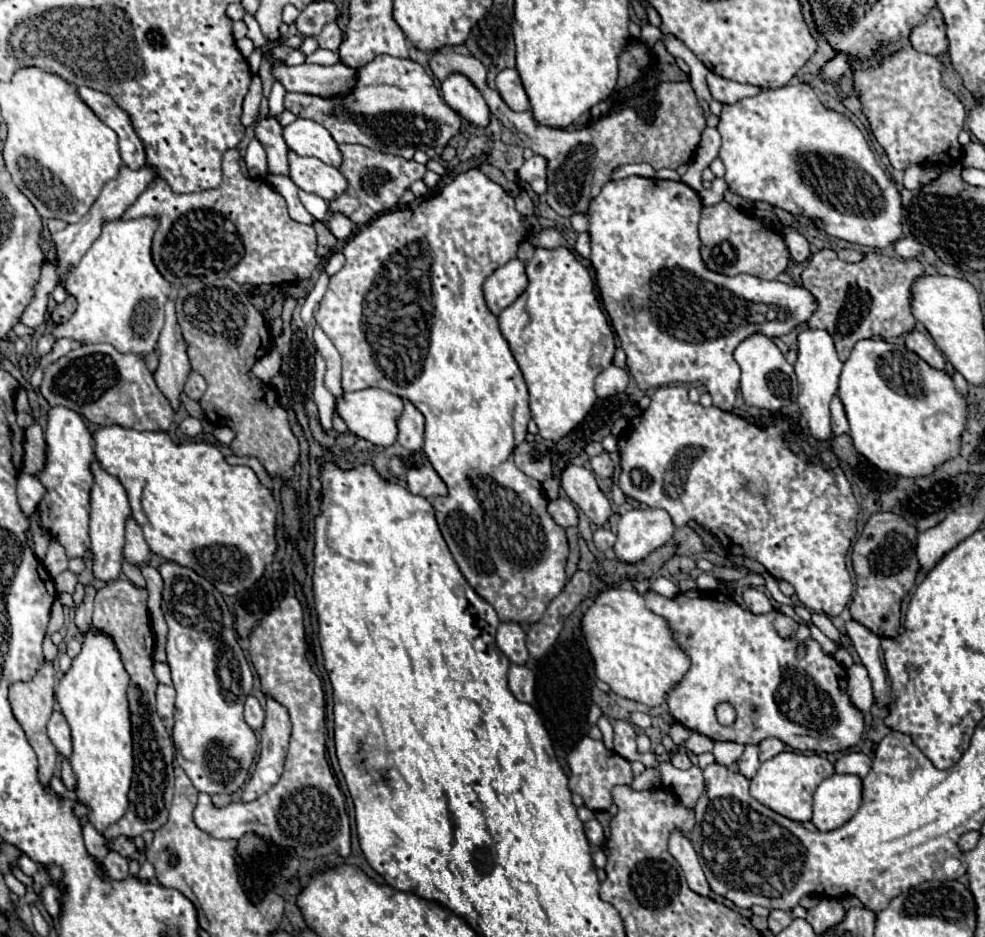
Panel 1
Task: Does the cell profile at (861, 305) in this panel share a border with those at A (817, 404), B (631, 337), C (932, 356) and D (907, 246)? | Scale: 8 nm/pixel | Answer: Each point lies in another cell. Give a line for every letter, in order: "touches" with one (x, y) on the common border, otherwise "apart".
A: touches (830, 336)
B: touches (816, 300)
C: touches (910, 332)
D: touches (905, 259)

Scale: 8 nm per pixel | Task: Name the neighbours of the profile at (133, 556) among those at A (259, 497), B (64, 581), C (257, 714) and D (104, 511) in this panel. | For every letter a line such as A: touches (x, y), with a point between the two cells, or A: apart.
A: touches (142, 533)
B: apart
C: apart
D: touches (124, 538)

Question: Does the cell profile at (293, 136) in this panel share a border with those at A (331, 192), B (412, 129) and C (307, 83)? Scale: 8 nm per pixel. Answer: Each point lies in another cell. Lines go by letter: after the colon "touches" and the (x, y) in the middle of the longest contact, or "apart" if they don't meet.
A: touches (315, 157)
B: touches (322, 126)
C: apart

